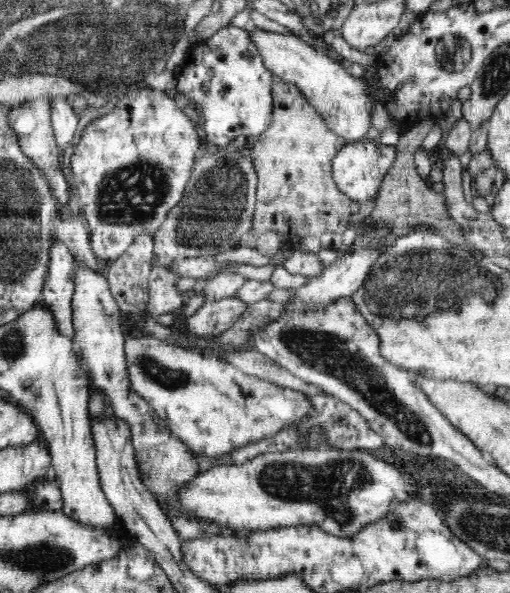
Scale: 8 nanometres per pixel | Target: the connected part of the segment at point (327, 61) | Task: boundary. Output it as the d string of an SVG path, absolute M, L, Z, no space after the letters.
M251 23L247 28L250 40L258 48L272 77L276 74L284 82L296 84L304 94L304 98L324 119L326 126L337 135L341 135L346 143L366 140L366 133L373 127L372 107L374 107L374 97L368 94L367 81L354 77L341 63L322 51L316 51L295 35L268 32Z

